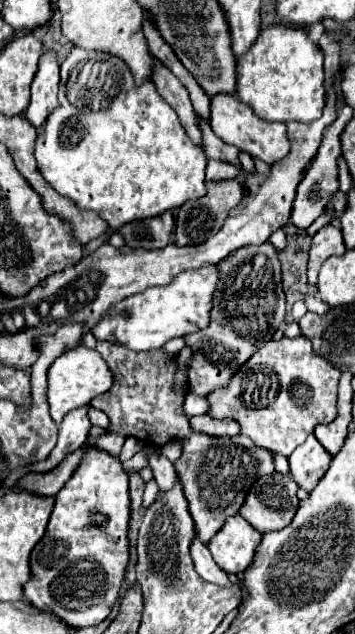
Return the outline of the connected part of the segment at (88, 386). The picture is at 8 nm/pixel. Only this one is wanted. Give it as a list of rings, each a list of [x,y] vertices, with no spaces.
[[[77,348],[59,356],[49,366],[49,372],[47,372],[47,402],[49,402],[51,418],[59,424],[69,410],[89,404],[97,394],[103,394],[105,390],[109,390],[109,384],[113,384],[111,370],[95,350]]]

